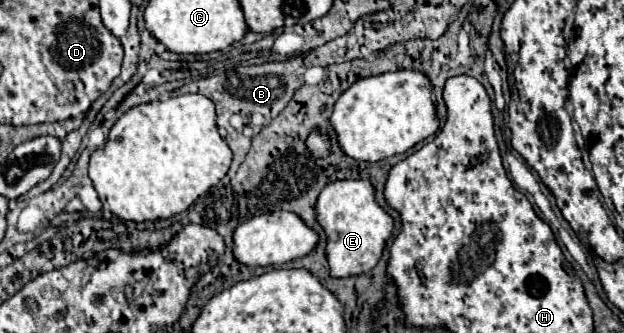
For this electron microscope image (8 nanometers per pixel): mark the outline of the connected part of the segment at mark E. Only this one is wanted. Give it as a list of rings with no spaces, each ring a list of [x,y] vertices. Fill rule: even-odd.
[[[345,179],[329,183],[317,199],[317,221],[327,233],[327,259],[331,277],[349,277],[371,271],[393,233],[393,217],[375,201],[373,185],[367,179]]]

